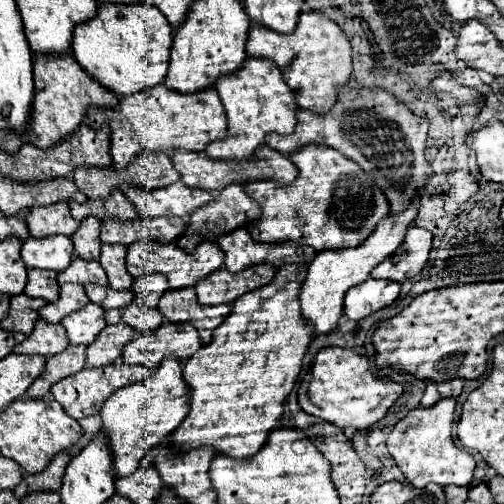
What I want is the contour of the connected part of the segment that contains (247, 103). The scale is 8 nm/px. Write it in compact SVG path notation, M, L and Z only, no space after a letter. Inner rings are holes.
M248 57L244 67L234 75L224 75L216 81L216 91L222 99L222 105L228 115L228 133L222 141L210 143L206 147L206 155L210 159L252 159L254 151L264 143L268 133L290 135L296 127L298 105L294 103L294 93L282 79L276 63L268 59L252 59Z

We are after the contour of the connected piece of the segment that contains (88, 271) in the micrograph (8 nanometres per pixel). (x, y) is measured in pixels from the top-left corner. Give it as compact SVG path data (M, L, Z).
M74 257L70 267L62 273L58 273L58 283L94 283L94 285L108 285L106 273L98 261L84 261L80 257Z

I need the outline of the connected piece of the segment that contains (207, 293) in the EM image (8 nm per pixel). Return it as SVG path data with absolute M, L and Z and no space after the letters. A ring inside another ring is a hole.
M250 267L238 275L230 275L226 269L214 271L210 279L202 279L196 285L196 295L200 305L220 305L234 303L240 295L254 291L256 287L268 285L276 277L274 267ZM258 269L266 269L266 275Z

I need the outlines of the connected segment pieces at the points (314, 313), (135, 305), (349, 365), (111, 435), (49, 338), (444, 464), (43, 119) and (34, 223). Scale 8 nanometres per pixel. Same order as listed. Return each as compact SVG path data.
M408 207L396 217L386 217L378 223L370 239L366 239L360 247L346 249L346 251L322 251L308 267L308 275L300 287L300 305L302 317L306 325L314 331L314 335L328 335L336 329L340 317L344 315L344 295L352 285L358 285L370 277L370 271L382 263L388 255L392 255L398 245L402 243L410 221L416 217L416 207Z
M146 287L146 293L140 295L140 297L134 295L134 301L128 307L106 311L106 323L108 325L116 325L116 323L130 325L136 333L156 331L162 325L164 317L158 311L158 307L154 307L146 301L146 295L150 293L150 289L152 287Z
M326 347L318 351L312 369L304 375L298 389L298 403L306 413L330 421L340 429L366 429L378 419L382 419L386 409L390 409L400 395L400 383L384 381L372 375L370 359L366 355L360 355L354 349Z
M166 357L162 367L158 367L150 377L130 387L118 389L106 403L102 405L102 431L108 439L108 447L114 455L114 477L122 479L138 467L146 449L154 449L162 443L188 415L190 397L188 387L182 379L182 363L174 357Z
M38 321L32 335L28 335L22 343L14 347L14 353L24 353L24 355L42 355L42 357L52 357L68 347L68 339L64 333L64 327L60 323L48 325L44 321Z
M446 397L432 407L412 409L404 419L400 419L394 425L394 431L390 433L386 445L410 485L414 487L424 487L428 483L438 483L442 487L470 485L474 477L476 461L468 451L458 449L454 445L454 439L452 439L454 405L456 405L456 399Z
M68 53L66 57L34 57L34 105L30 131L26 131L26 141L40 149L50 149L70 137L84 121L90 107L96 109L116 109L118 97L104 89L100 83L90 79L82 67Z
M54 203L46 207L34 207L30 209L26 217L30 235L36 239L50 237L50 235L66 235L72 237L80 223L72 219L68 203Z

